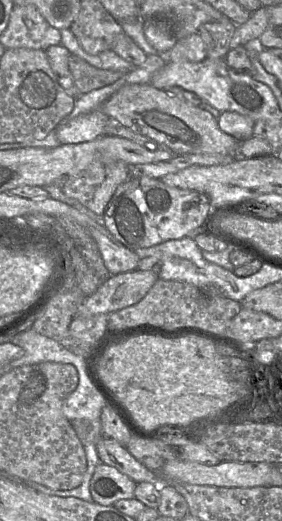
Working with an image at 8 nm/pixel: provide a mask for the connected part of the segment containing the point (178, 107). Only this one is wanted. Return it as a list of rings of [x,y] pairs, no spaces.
[[[149,83],[123,85],[101,108],[111,120],[166,146],[174,155],[207,153],[238,157],[240,141],[223,132],[210,112]]]

